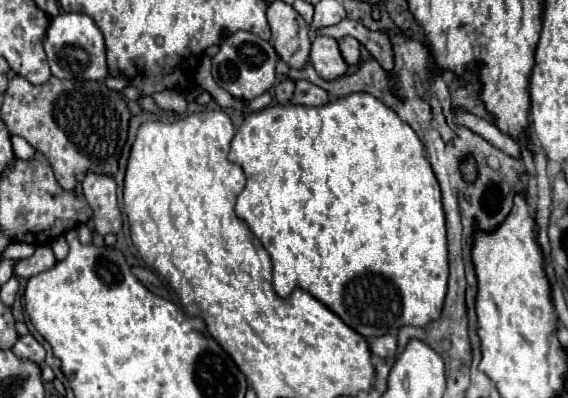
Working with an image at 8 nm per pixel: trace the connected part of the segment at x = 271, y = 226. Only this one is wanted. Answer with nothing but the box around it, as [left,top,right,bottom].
[229,93,449,339]

